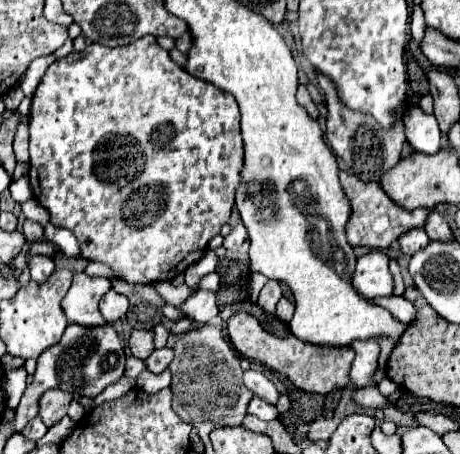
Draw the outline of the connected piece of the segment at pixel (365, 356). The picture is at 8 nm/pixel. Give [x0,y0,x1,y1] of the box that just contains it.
[351,340,379,388]

